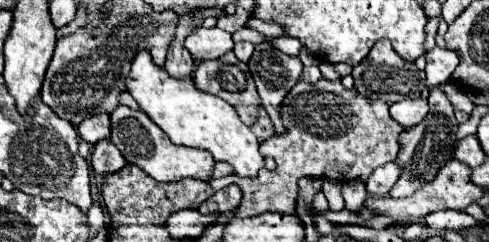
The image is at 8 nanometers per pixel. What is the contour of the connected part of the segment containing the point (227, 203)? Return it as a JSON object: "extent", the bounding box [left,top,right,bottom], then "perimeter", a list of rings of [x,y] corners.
{"extent":[198,184,242,214],"perimeter":[[[232,184],[232,186],[224,188],[224,190],[216,192],[214,196],[210,196],[198,210],[200,210],[202,214],[230,212],[230,210],[234,210],[234,208],[240,204],[240,200],[242,200],[242,190],[240,190],[236,184]]]}

